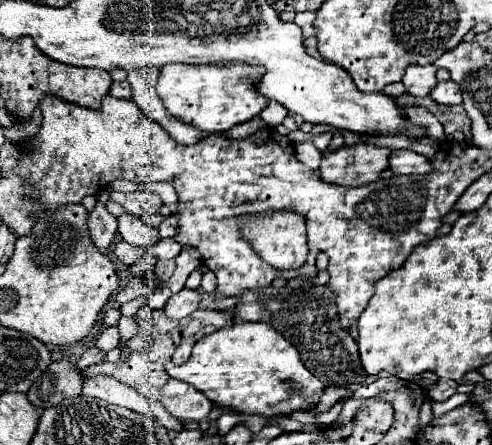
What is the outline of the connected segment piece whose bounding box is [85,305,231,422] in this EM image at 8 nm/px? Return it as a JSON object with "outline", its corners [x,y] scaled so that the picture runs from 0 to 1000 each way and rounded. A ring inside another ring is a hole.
{"outline":[[[295,685],[283,697],[283,710],[278,710],[283,746],[262,764],[262,809],[258,813],[234,813],[234,818],[193,818],[193,822],[181,822],[173,831],[173,840],[177,845],[197,845],[201,836],[217,836],[217,840],[234,845],[242,858],[274,872],[285,885],[289,915],[299,915],[289,917],[291,935],[299,935],[303,926],[307,930],[309,921],[313,926],[309,910],[317,910],[317,899],[323,899],[348,935],[356,935],[364,944],[404,948],[429,926],[433,908],[425,908],[425,894],[417,885],[400,881],[392,867],[346,849],[335,836],[335,818],[348,809],[348,800],[352,800],[350,811],[360,813],[360,818],[376,813],[384,804],[384,791],[396,773],[396,760],[392,755],[372,760],[372,751],[380,742],[388,742],[396,751],[400,742],[409,742],[421,728],[437,728],[437,733],[449,737],[465,724],[470,724],[470,715],[465,715],[461,701],[425,701],[425,697],[400,697],[400,701],[392,701],[388,710],[380,710],[372,719],[348,719],[331,706],[331,692],[327,697],[307,697]],[[368,760],[372,760],[372,769],[368,769]]]}

